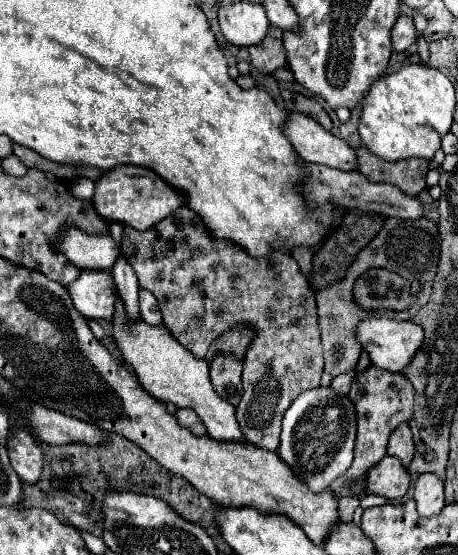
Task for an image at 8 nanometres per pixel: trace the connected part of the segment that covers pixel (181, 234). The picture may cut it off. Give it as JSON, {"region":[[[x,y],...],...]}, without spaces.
{"region":[[[182,206],[180,210],[176,210],[174,216],[164,218],[162,222],[158,222],[146,232],[138,232],[126,226],[122,238],[122,254],[132,264],[140,286],[148,288],[156,296],[166,328],[196,358],[204,358],[210,344],[220,334],[230,330],[234,324],[246,324],[252,328],[254,338],[246,348],[244,370],[242,370],[244,396],[240,400],[240,408],[236,408],[236,418],[240,430],[254,446],[276,450],[280,444],[278,436],[280,436],[280,422],[284,410],[292,404],[292,400],[296,400],[296,396],[320,386],[324,360],[322,360],[314,290],[310,290],[308,280],[300,274],[298,264],[290,254],[282,250],[272,250],[266,258],[256,260],[234,242],[226,240],[222,244],[222,240],[214,240],[208,234],[206,234],[210,242],[208,248],[200,248],[196,240],[196,232],[204,232],[204,230],[208,228],[202,222],[202,218],[188,206]]]}

